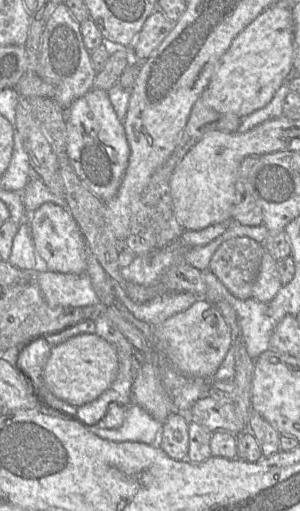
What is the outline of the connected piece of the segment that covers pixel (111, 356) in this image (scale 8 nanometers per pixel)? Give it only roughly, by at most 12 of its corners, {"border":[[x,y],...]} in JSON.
{"border":[[80,334],[48,350],[42,372],[75,407],[118,372],[115,348]]}

